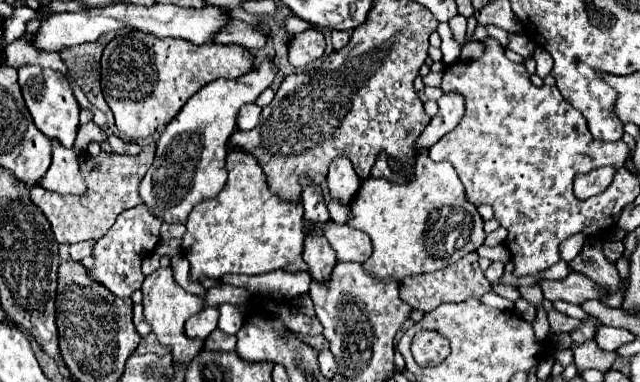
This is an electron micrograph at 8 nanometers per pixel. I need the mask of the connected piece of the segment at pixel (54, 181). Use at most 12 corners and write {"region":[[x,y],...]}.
{"region":[[52,141],[52,165],[40,185],[62,195],[84,193],[78,155]]}

